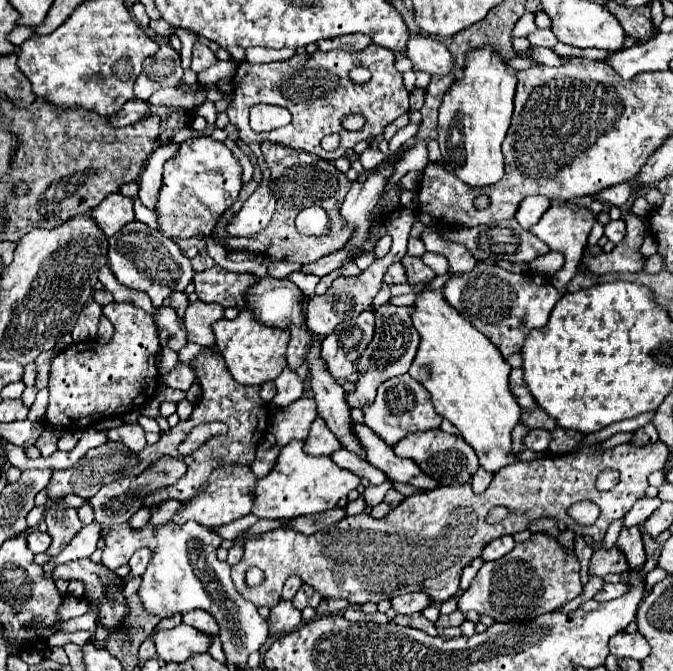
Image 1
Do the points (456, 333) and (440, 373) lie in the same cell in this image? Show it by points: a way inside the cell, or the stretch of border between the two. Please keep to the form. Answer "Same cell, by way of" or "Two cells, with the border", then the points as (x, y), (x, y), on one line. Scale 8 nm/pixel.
Same cell, by way of (447, 353)

